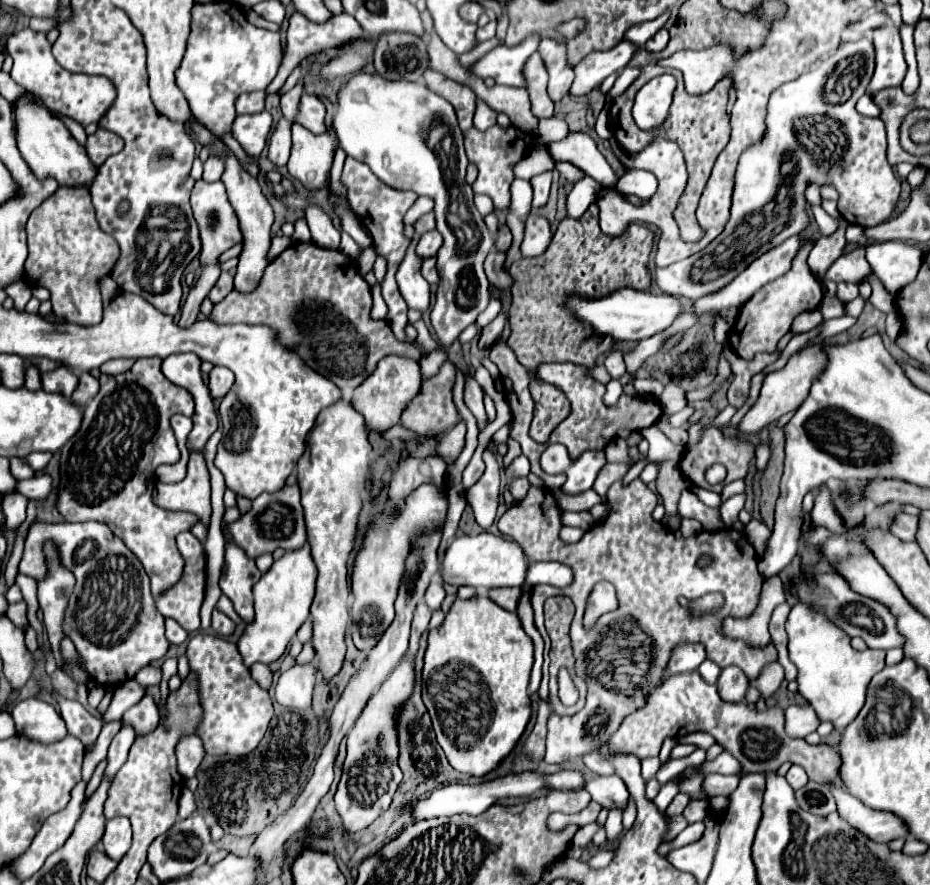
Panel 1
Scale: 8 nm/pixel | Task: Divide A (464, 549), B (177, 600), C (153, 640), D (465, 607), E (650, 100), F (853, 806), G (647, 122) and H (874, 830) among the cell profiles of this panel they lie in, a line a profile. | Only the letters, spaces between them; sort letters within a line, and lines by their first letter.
A
B
C
D
E G
F H

